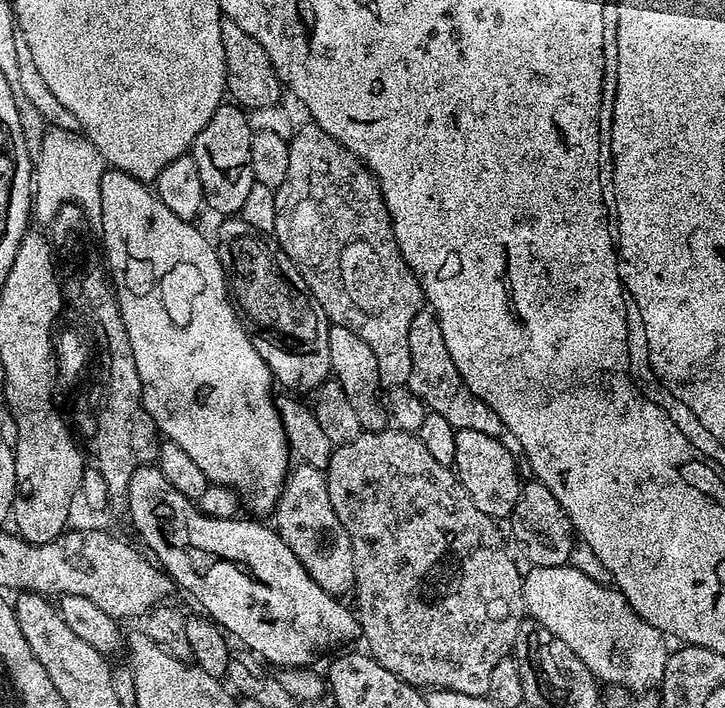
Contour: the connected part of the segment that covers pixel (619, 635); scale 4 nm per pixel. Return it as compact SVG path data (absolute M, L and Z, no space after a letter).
M570 564L562 567L532 566L525 571L522 579L527 615L546 626L555 637L561 638L599 681L618 684L633 692L648 692L659 685L668 657L663 633L650 626L647 620L642 620L619 589L594 582Z

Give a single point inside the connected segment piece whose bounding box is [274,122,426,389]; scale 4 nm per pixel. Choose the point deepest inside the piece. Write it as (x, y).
(331, 220)

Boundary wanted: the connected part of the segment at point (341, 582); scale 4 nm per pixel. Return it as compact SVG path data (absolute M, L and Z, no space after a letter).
M303 462L298 467L295 465L284 481L274 510L276 532L302 562L314 582L335 596L345 595L346 591L349 593L355 585L353 547L331 505L327 475Z

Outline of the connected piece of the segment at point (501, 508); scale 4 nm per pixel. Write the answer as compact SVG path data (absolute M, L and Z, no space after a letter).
M459 430L456 434L454 471L470 498L474 498L474 506L478 506L482 514L493 518L511 517L522 491L522 479L516 469L516 460L504 442L490 434L478 434L478 430Z

